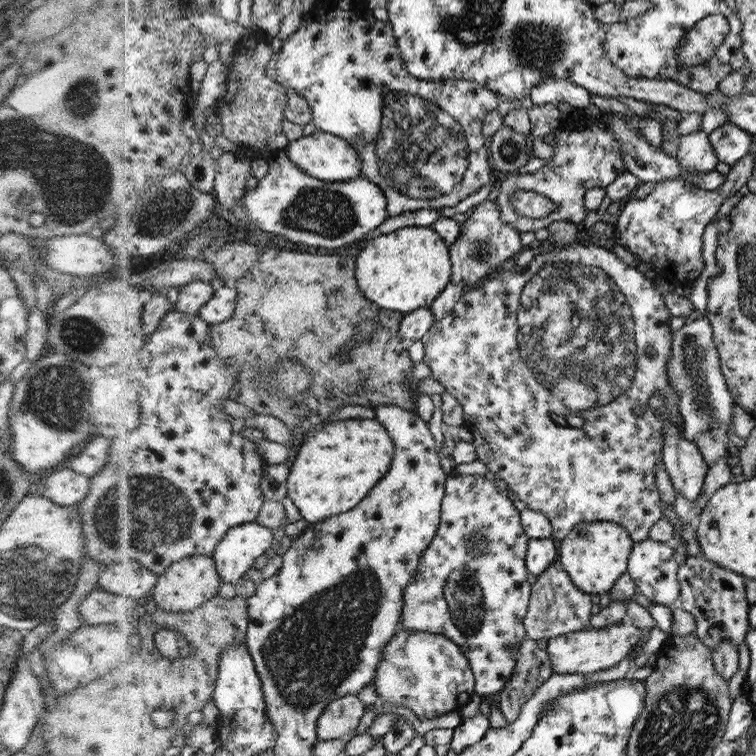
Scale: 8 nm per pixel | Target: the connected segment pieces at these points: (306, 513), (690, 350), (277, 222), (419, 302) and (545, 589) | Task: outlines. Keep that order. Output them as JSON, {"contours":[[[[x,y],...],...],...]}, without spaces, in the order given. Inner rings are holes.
{"contours":[[[[340,420],[336,424],[328,424],[300,450],[294,466],[291,467],[289,497],[296,502],[303,518],[310,523],[322,522],[331,516],[350,512],[368,498],[374,484],[378,484],[387,474],[394,456],[395,441],[376,420]]],[[[700,316],[673,332],[671,355],[667,358],[670,366],[667,373],[671,386],[679,396],[680,415],[683,422],[683,437],[692,441],[701,452],[705,463],[711,467],[727,454],[733,454],[733,443],[728,437],[732,429],[734,402],[726,388],[723,372],[720,372],[720,356],[715,347],[714,329],[707,316]]],[[[288,150],[278,153],[275,159],[270,160],[270,165],[271,169],[261,180],[260,186],[256,190],[247,189],[246,214],[253,220],[254,227],[266,231],[267,234],[272,232],[287,237],[293,244],[293,252],[346,255],[345,246],[367,238],[368,232],[374,231],[390,218],[390,213],[387,211],[389,199],[374,181],[362,177],[340,183],[316,179],[309,176],[290,158]]],[[[408,226],[388,234],[381,234],[367,242],[357,257],[359,285],[364,296],[386,310],[408,314],[417,308],[430,306],[441,292],[451,284],[454,265],[451,263],[450,244],[435,231],[426,226]]],[[[552,565],[546,571],[536,577],[532,584],[532,598],[527,608],[527,616],[523,621],[526,626],[528,639],[539,641],[540,639],[550,640],[558,636],[582,631],[590,627],[592,618],[592,606],[594,604],[591,595],[582,592],[571,581],[568,573],[560,567]]]]}

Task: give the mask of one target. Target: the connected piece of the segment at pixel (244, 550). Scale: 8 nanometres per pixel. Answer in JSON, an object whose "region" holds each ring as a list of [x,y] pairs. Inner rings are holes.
{"region":[[[257,520],[233,528],[213,555],[223,582],[230,582],[240,590],[246,574],[256,567],[260,556],[270,553],[275,542],[272,528]]]}

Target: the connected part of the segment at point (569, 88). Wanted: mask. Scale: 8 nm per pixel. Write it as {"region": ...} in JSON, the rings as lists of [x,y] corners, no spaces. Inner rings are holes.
{"region":[[[545,78],[533,89],[530,98],[538,106],[566,102],[575,109],[583,110],[590,104],[590,95],[585,88],[571,83],[568,79]]]}

